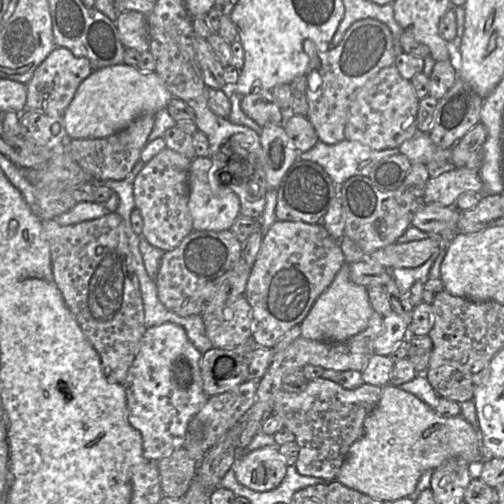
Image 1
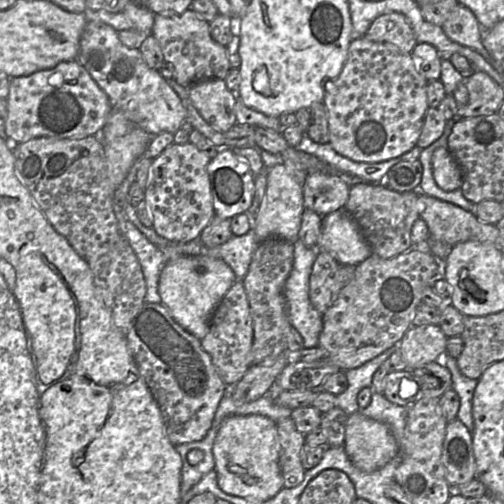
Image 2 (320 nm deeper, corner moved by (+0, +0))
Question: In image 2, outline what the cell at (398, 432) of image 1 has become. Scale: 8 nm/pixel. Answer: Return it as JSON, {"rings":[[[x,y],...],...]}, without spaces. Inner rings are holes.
{"rings":[[[360,410],[348,417],[344,447],[351,462],[366,473],[382,468],[398,453],[397,442],[390,428],[383,422],[365,416]]]}

